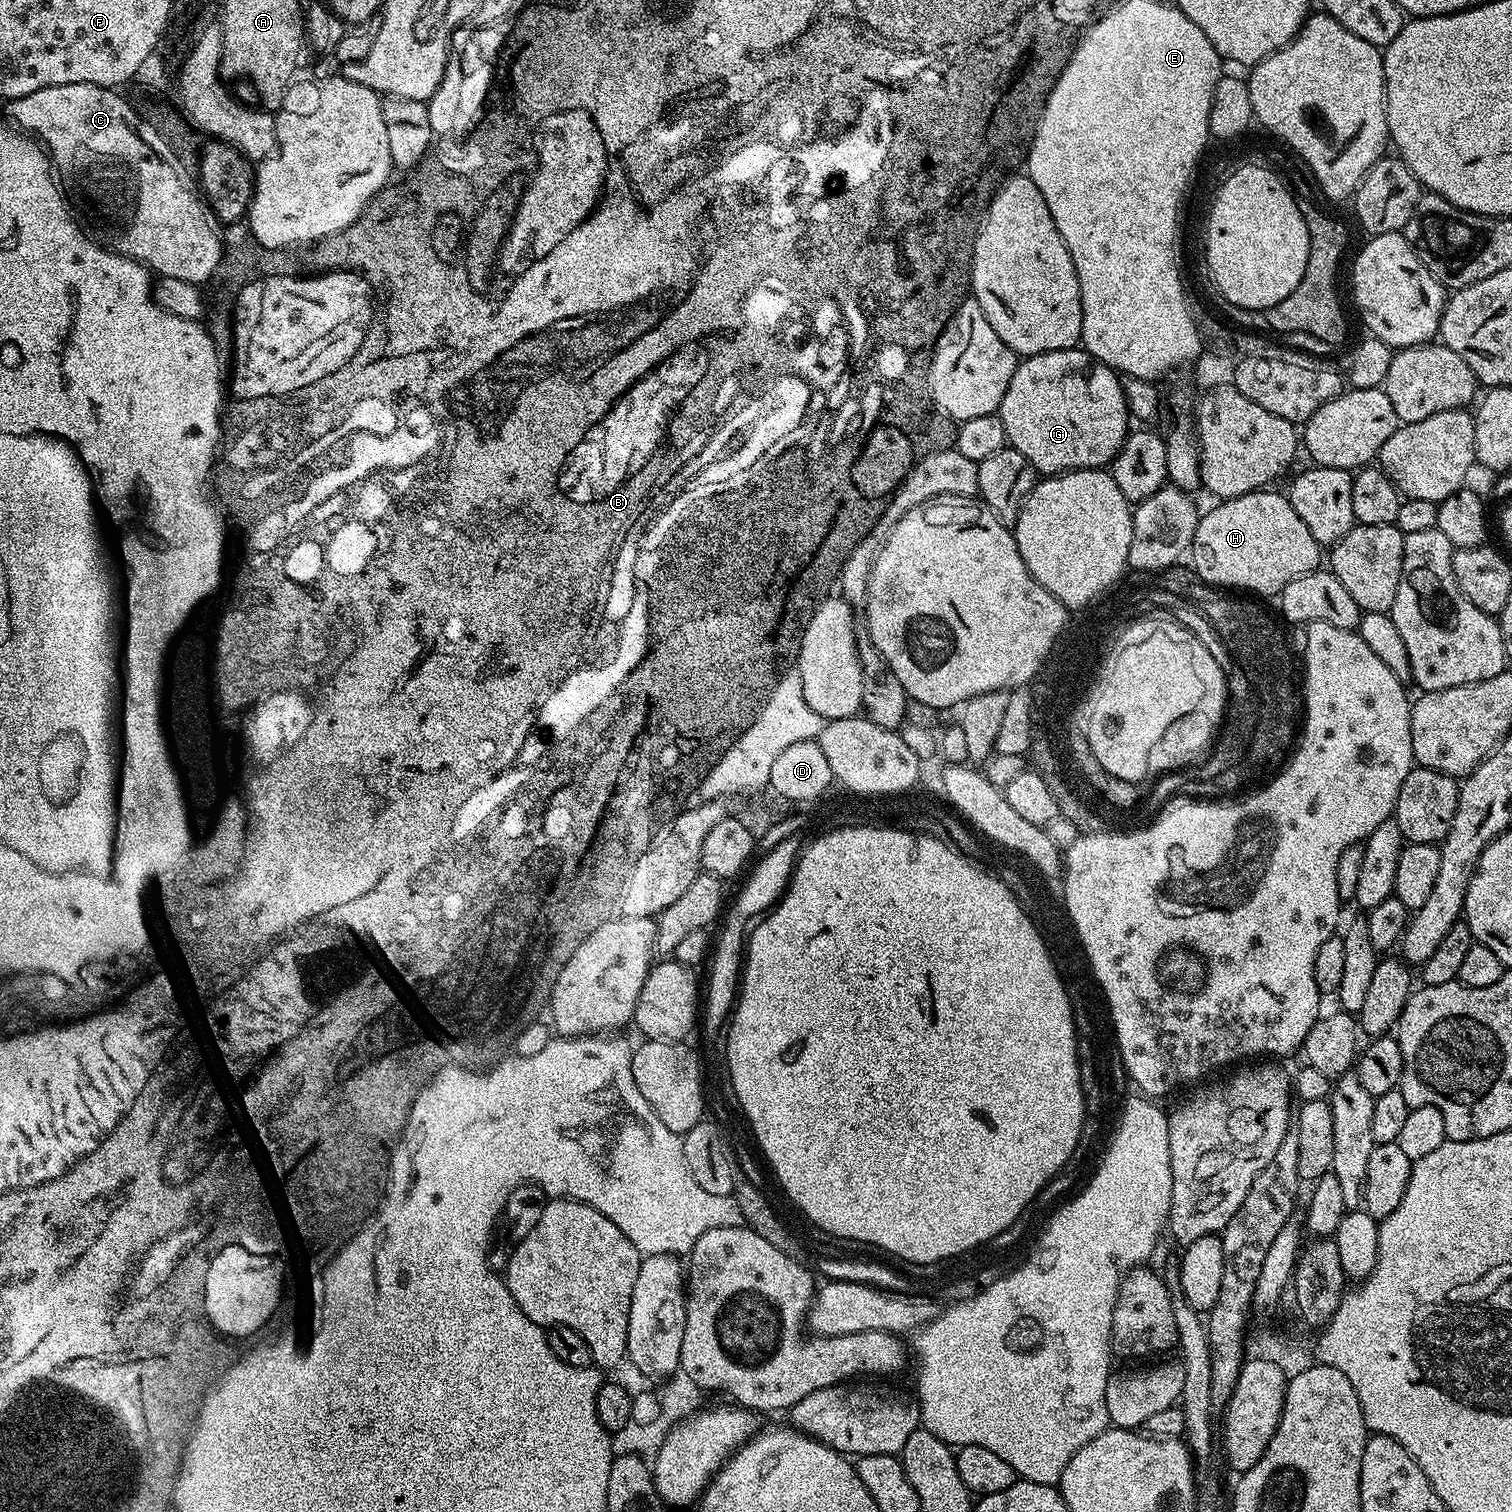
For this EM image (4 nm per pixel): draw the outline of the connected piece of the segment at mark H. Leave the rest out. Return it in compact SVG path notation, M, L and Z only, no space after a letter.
M1272 491L1247 492L1213 503L1213 508L1197 519L1190 549L1193 572L1220 590L1241 588L1276 598L1294 578L1321 567L1322 546L1310 534L1306 522L1298 518L1298 510L1294 510L1287 495Z

